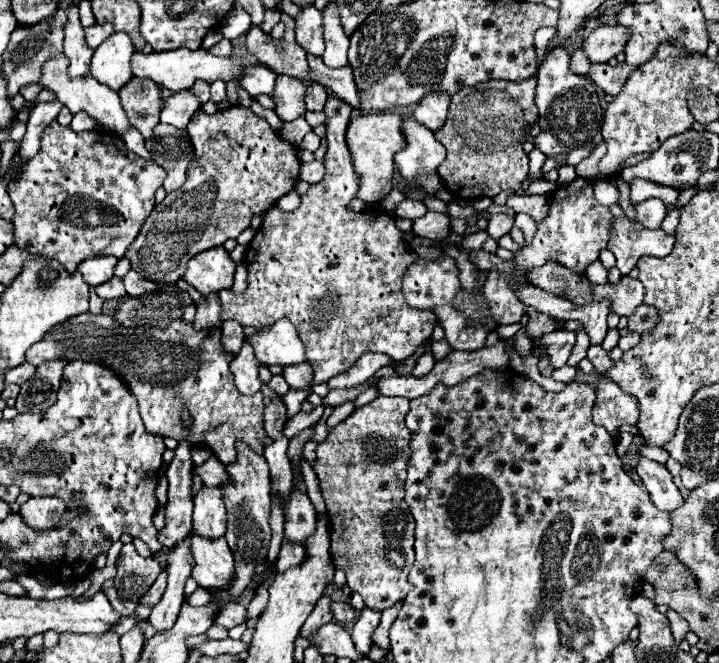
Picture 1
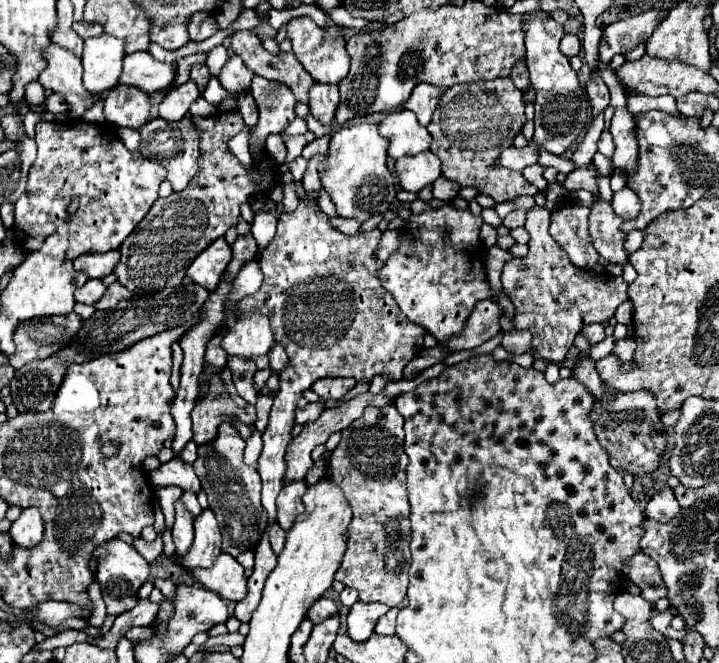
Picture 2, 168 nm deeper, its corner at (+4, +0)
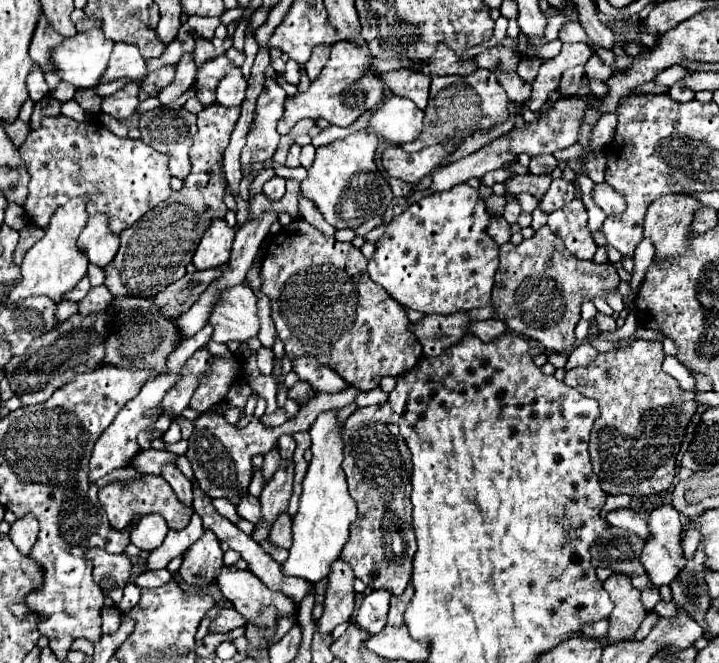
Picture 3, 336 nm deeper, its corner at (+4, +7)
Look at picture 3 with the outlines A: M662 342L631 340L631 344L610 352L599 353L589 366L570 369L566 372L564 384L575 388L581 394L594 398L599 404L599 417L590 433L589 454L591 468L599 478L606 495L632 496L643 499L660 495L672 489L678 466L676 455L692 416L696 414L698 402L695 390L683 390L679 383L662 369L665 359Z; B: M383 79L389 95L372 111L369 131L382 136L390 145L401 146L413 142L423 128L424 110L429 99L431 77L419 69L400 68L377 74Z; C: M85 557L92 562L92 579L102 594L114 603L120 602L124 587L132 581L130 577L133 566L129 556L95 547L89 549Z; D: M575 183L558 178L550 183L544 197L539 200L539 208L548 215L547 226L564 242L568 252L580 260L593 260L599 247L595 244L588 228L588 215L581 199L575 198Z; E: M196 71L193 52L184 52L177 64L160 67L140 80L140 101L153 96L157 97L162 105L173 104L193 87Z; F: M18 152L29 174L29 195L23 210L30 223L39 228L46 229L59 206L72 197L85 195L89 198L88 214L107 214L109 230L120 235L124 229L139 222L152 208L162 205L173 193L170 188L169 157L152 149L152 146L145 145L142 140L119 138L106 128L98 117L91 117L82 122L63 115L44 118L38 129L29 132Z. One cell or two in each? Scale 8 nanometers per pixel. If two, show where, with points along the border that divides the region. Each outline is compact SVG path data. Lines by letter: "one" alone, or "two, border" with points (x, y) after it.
A: one
B: two, border (390, 94), (407, 97), (423, 111)
C: one
D: two, border (575, 198), (561, 206), (548, 215)
E: two, border (175, 65), (173, 80), (163, 87), (157, 93), (157, 96)
F: one

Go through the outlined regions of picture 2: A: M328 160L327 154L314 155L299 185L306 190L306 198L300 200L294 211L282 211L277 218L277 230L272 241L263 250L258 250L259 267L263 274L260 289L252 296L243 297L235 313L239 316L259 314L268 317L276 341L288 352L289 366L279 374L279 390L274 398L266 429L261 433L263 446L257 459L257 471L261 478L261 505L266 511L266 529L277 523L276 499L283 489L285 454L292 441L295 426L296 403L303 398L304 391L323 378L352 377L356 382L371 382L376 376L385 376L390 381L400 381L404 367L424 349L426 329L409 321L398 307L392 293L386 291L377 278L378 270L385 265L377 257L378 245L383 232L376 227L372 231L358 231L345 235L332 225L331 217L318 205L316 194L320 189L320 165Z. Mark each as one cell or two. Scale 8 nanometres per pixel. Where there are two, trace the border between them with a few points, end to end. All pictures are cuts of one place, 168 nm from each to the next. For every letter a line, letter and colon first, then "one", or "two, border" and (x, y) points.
A: one

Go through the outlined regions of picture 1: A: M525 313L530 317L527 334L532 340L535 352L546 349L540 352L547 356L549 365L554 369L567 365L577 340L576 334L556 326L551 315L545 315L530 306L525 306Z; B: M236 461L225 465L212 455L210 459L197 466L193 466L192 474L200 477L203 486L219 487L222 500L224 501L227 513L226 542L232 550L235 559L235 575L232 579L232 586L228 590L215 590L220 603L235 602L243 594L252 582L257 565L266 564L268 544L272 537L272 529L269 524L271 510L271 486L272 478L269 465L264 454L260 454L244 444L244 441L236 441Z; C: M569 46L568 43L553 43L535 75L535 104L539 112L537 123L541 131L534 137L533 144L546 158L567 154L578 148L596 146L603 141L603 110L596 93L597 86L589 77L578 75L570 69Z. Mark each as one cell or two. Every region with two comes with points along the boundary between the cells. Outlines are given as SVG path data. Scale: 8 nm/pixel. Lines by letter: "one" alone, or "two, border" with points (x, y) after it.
A: two, border (560, 327), (537, 334), (531, 338)
B: two, border (225, 466), (224, 471), (227, 474), (228, 482), (219, 487)
C: one

